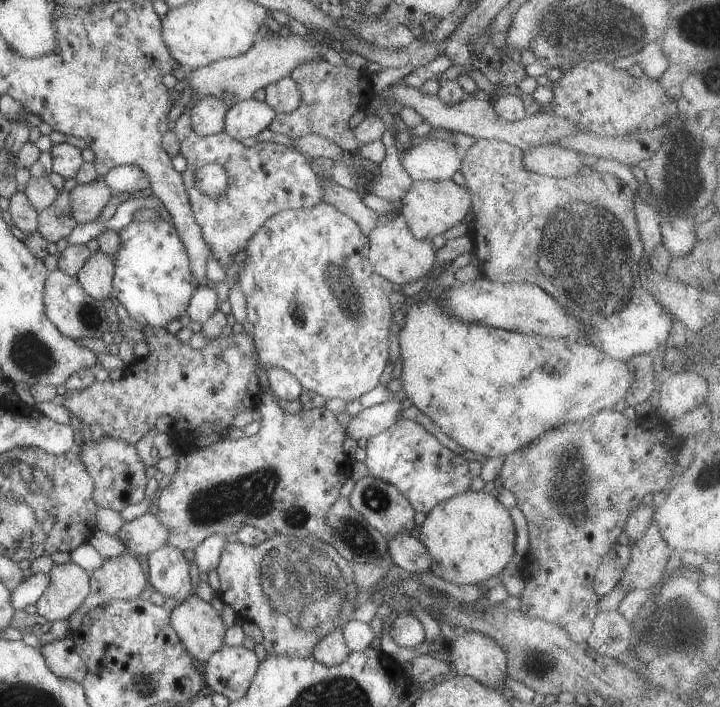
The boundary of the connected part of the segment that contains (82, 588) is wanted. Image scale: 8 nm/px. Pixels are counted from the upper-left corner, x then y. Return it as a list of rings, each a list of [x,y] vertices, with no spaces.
[[[69,561],[53,564],[49,586],[34,603],[36,614],[49,623],[67,620],[89,594],[89,574]]]

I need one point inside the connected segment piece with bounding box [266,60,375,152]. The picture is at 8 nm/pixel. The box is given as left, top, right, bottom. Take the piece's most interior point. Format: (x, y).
(330, 95)

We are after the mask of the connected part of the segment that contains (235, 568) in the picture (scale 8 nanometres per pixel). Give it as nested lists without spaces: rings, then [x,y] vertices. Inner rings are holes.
[[[284,535],[267,537],[257,545],[243,545],[230,540],[223,546],[222,555],[216,567],[219,590],[215,593],[222,603],[235,611],[239,620],[256,625],[261,632],[261,645],[267,656],[287,656],[287,658],[309,658],[313,646],[327,636],[331,630],[343,627],[353,619],[355,598],[359,590],[355,585],[351,563],[347,563],[331,544],[303,536],[296,538]]]

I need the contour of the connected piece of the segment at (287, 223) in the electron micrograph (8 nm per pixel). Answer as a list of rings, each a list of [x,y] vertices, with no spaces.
[[[317,202],[311,208],[289,209],[273,214],[271,218],[267,218],[267,222],[263,222],[259,226],[259,230],[249,238],[247,248],[245,250],[245,260],[233,270],[236,285],[239,286],[243,296],[245,296],[246,314],[248,320],[253,326],[253,343],[255,344],[256,354],[258,355],[259,364],[265,370],[269,368],[281,368],[285,372],[289,372],[302,390],[314,392],[322,396],[325,401],[327,399],[337,398],[345,402],[351,403],[363,394],[372,390],[379,381],[381,372],[385,369],[388,362],[388,345],[390,332],[390,317],[394,311],[394,307],[390,302],[390,296],[393,288],[383,276],[379,276],[373,269],[368,260],[369,242],[368,236],[362,234],[359,226],[341,213],[335,206],[325,202]]]

